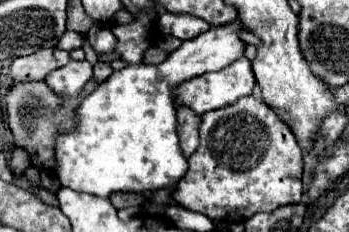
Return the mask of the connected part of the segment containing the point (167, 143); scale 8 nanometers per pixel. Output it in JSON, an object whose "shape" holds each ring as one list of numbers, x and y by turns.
{"shape":[[217,26,199,34,193,40,185,40,175,52,171,52,161,64,131,64,115,70,105,82,101,82,91,94,83,96,75,110,75,128,69,132,59,132,55,138,55,176,61,186,75,192,85,192,99,198,109,198,117,192,151,194,163,188,173,188,189,170,187,158,181,152,177,136,177,116,173,104,173,88,185,80,201,74,221,70,237,56,243,56,243,42,237,36,241,26]]}

